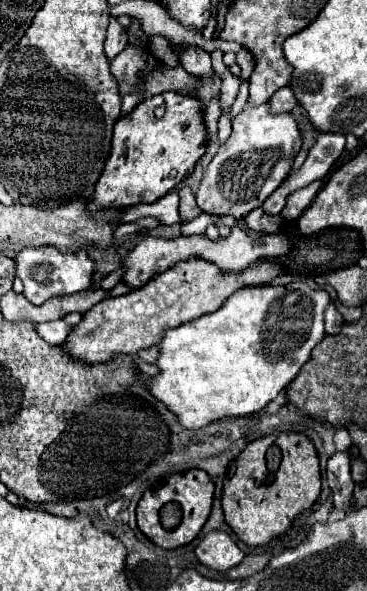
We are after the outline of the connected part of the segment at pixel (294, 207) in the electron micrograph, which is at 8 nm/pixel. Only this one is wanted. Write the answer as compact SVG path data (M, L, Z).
M317 180L317 182L311 182L309 186L301 188L299 192L293 192L293 194L289 196L289 200L287 200L287 204L285 204L281 216L283 216L285 220L289 220L289 222L297 220L297 218L303 214L303 210L311 204L311 200L315 198L315 194L319 192L321 186L323 186L323 180Z

